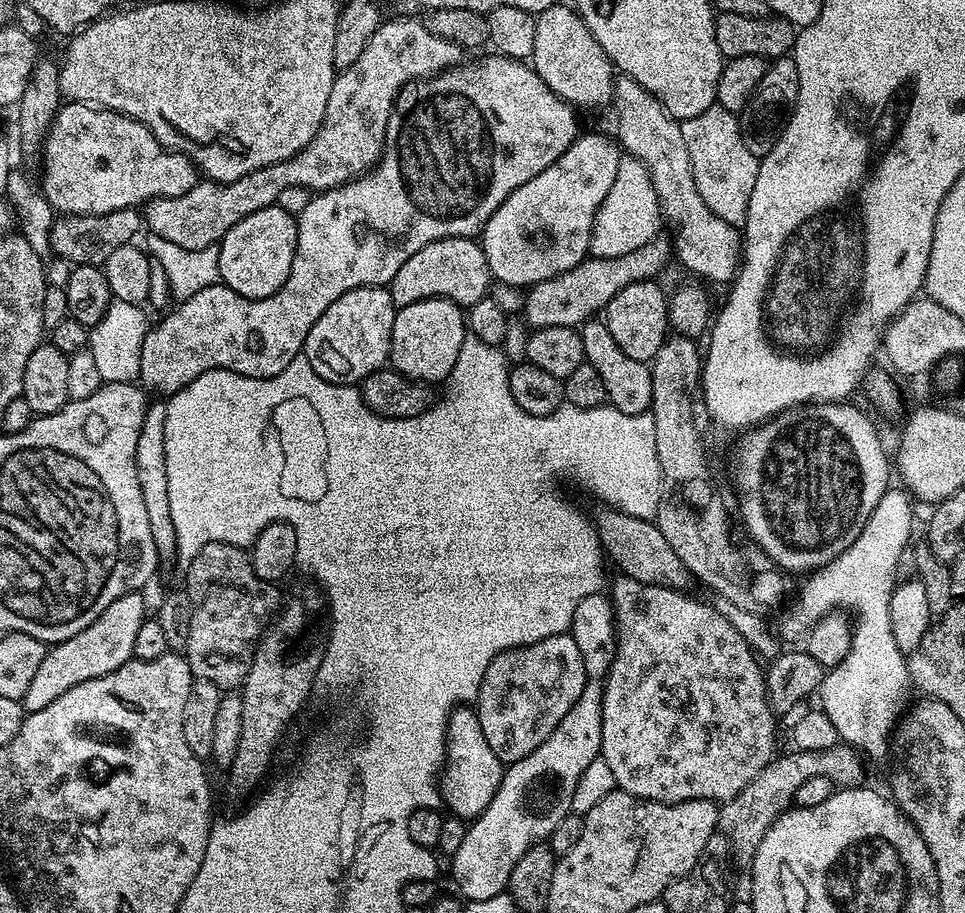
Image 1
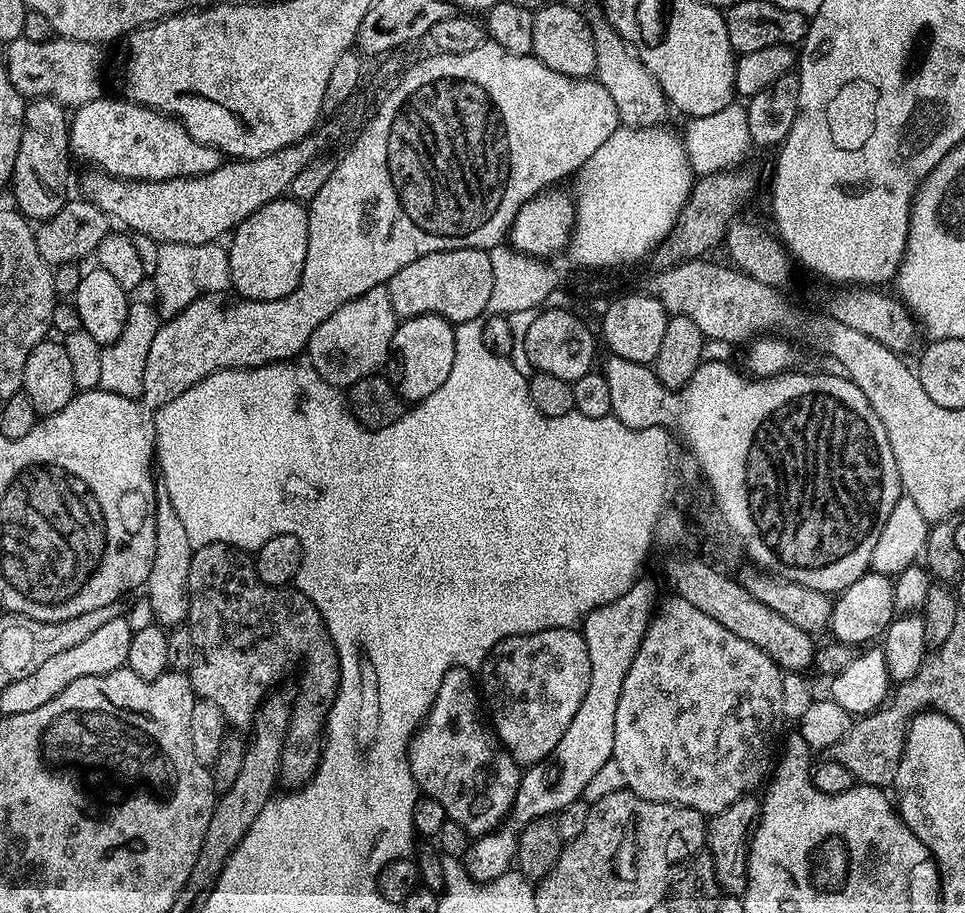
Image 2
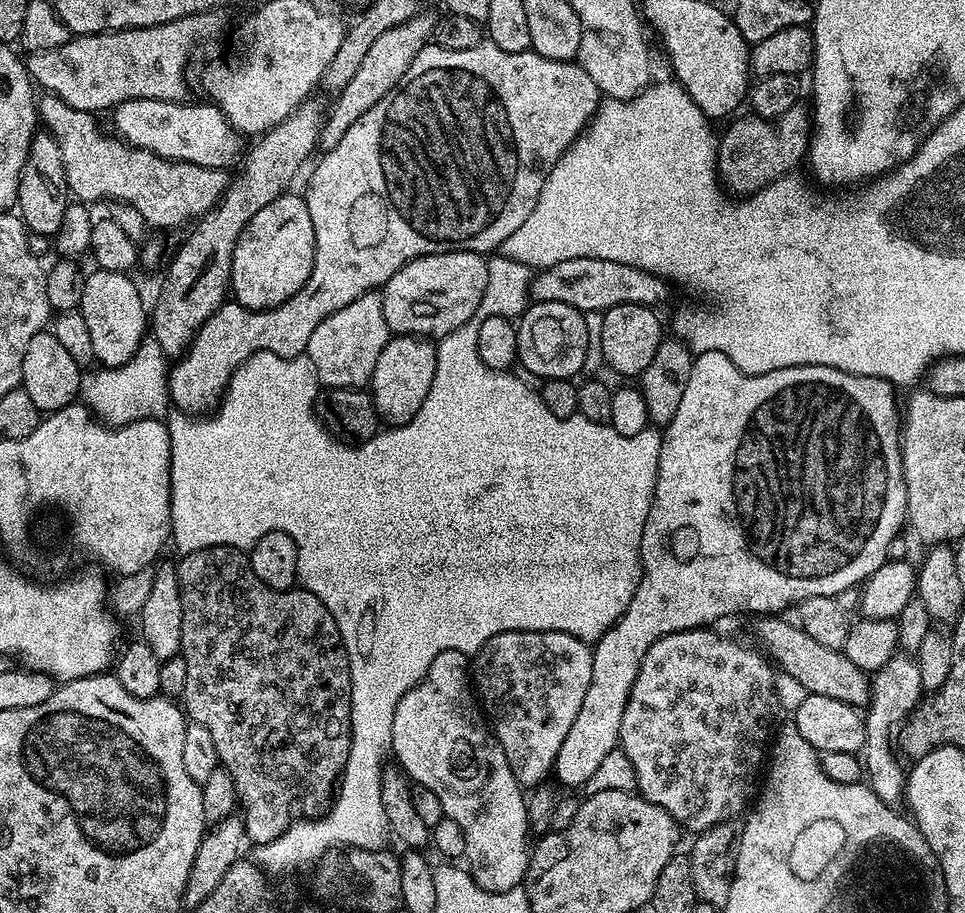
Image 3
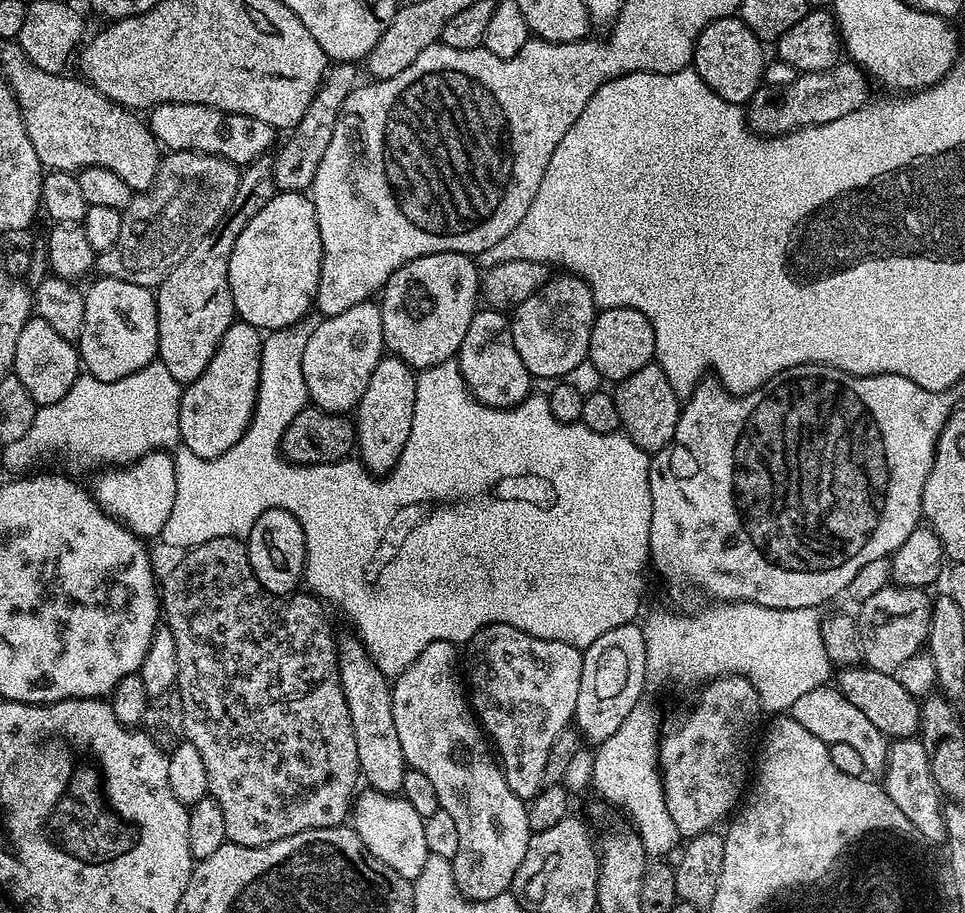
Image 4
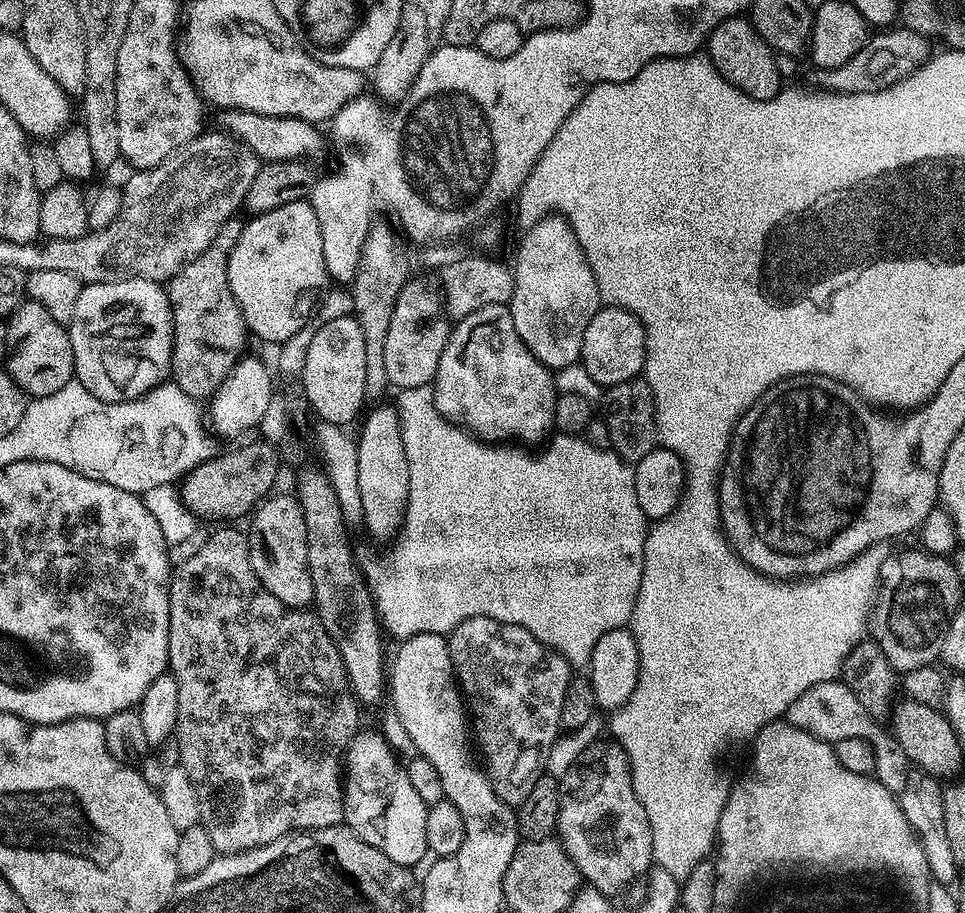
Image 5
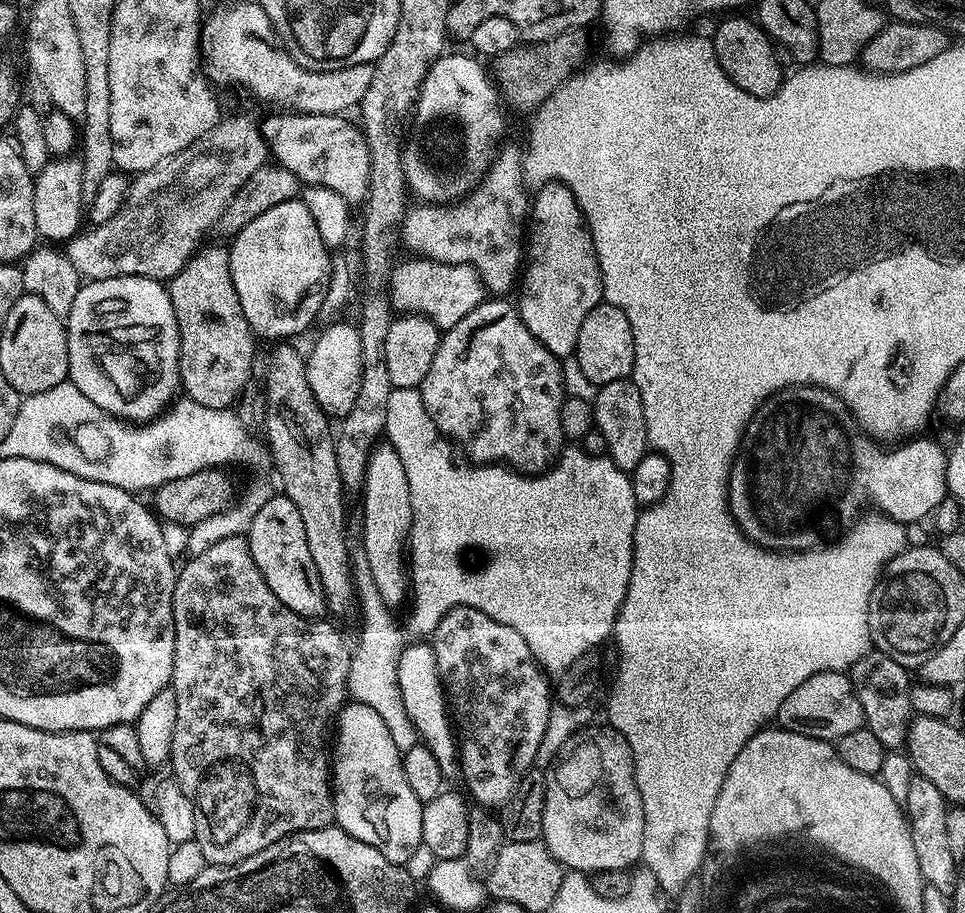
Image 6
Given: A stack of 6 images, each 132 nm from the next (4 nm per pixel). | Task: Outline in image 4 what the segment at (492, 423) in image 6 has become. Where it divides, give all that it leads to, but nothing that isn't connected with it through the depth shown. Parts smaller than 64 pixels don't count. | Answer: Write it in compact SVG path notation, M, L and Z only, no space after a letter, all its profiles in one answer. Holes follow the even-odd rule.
M476 311L466 330L466 338L462 338L458 363L469 392L480 404L491 408L513 408L516 404L521 404L533 391L534 377L526 370L518 354L518 346L514 346L512 326L503 311Z

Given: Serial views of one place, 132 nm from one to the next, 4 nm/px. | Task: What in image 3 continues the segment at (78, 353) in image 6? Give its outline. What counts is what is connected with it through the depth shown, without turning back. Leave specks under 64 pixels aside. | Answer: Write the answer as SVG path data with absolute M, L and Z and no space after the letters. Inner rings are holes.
M92 270L84 281L78 311L90 330L96 360L106 368L117 368L130 362L134 350L138 350L146 335L146 304L144 308L144 300L132 278L123 272Z

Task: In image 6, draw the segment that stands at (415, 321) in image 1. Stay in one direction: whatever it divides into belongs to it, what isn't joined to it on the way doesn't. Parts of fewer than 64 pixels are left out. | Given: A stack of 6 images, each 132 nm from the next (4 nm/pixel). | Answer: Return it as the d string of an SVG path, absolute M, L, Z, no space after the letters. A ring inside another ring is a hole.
M387 442L377 443L373 448L362 489L364 496L364 537L367 561L370 562L371 576L378 586L378 591L392 610L398 609L404 595L410 592L410 564L406 553L410 548L412 534L412 499L410 486L406 482L406 470L402 466L402 458L392 445Z

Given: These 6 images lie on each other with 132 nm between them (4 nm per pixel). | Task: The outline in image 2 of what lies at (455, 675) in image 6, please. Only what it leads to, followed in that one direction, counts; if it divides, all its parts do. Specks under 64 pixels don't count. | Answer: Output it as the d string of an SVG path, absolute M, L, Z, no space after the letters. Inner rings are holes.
M575 627L508 636L491 648L478 669L478 688L490 713L496 739L520 766L531 766L551 756L562 734L566 734L566 726L570 726L574 714L578 714L578 706L582 706L582 698L586 698L586 686L590 686L590 654L583 635Z

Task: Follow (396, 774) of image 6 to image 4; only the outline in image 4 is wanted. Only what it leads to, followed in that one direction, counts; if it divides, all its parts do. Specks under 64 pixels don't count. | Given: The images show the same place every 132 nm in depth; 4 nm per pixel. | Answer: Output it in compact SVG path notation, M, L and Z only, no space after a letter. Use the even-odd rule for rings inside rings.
M371 790L361 791L355 797L350 824L362 838L366 850L370 850L374 858L382 858L382 862L386 862L390 870L398 870L402 878L411 881L422 874L429 858L424 817L420 816L418 810L414 810L414 806L410 806L410 802L406 802L403 796Z

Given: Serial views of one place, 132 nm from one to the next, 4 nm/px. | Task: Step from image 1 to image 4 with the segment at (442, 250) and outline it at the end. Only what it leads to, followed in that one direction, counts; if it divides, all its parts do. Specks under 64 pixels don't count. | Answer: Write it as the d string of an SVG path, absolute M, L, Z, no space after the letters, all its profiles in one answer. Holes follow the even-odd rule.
M439 252L406 262L384 283L378 300L385 349L414 370L438 366L453 359L459 353L462 338L466 338L466 330L478 310L481 296L482 272L473 257L461 252Z

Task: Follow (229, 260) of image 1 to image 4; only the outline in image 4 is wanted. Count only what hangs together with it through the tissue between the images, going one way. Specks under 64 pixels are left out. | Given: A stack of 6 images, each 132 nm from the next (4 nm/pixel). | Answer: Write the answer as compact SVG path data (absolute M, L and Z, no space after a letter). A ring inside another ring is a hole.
M277 191L276 197L266 202L266 206L262 206L262 210L258 210L258 214L250 218L246 230L238 234L238 242L234 242L234 250L230 254L228 277L237 317L243 323L268 334L276 334L281 330L291 329L293 325L299 325L303 316L308 311L313 311L316 303L323 253L324 247L311 195Z

